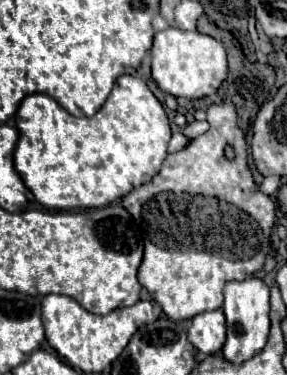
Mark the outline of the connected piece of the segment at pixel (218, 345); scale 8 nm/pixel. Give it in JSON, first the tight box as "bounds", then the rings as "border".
{"bounds":[187,310,225,354],"border":[[[223,310],[197,314],[187,330],[189,342],[203,354],[217,354],[225,344],[225,314]]]}

